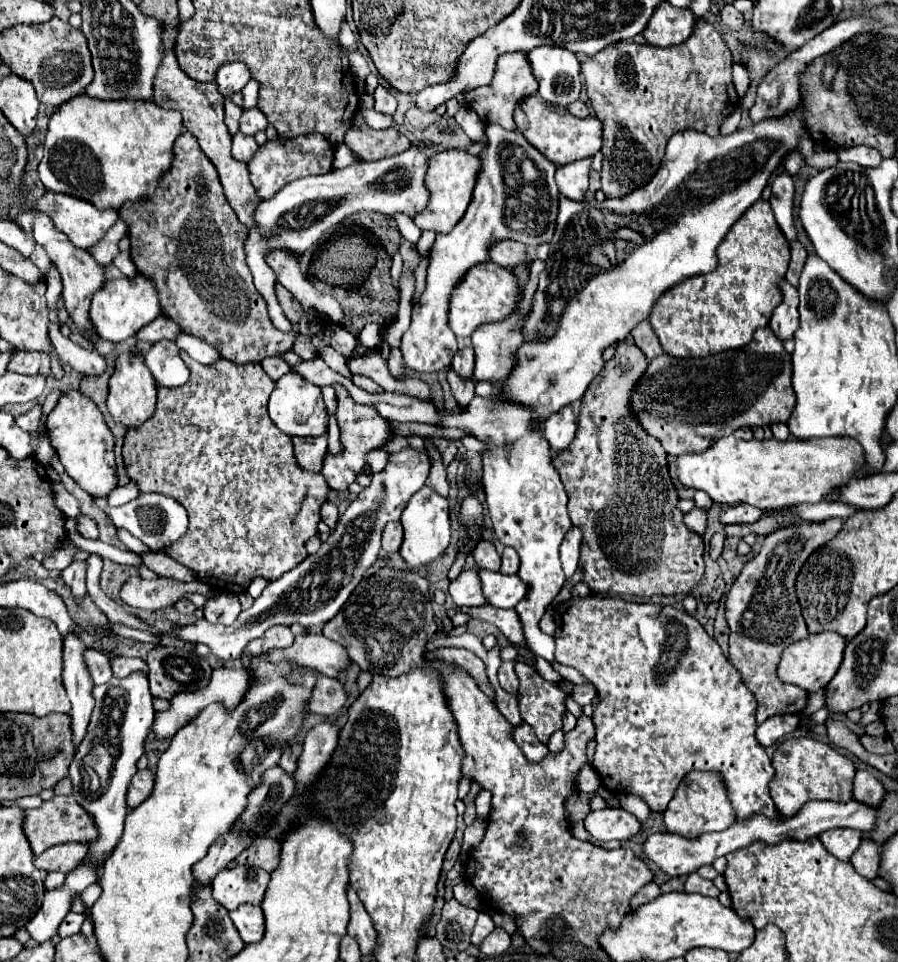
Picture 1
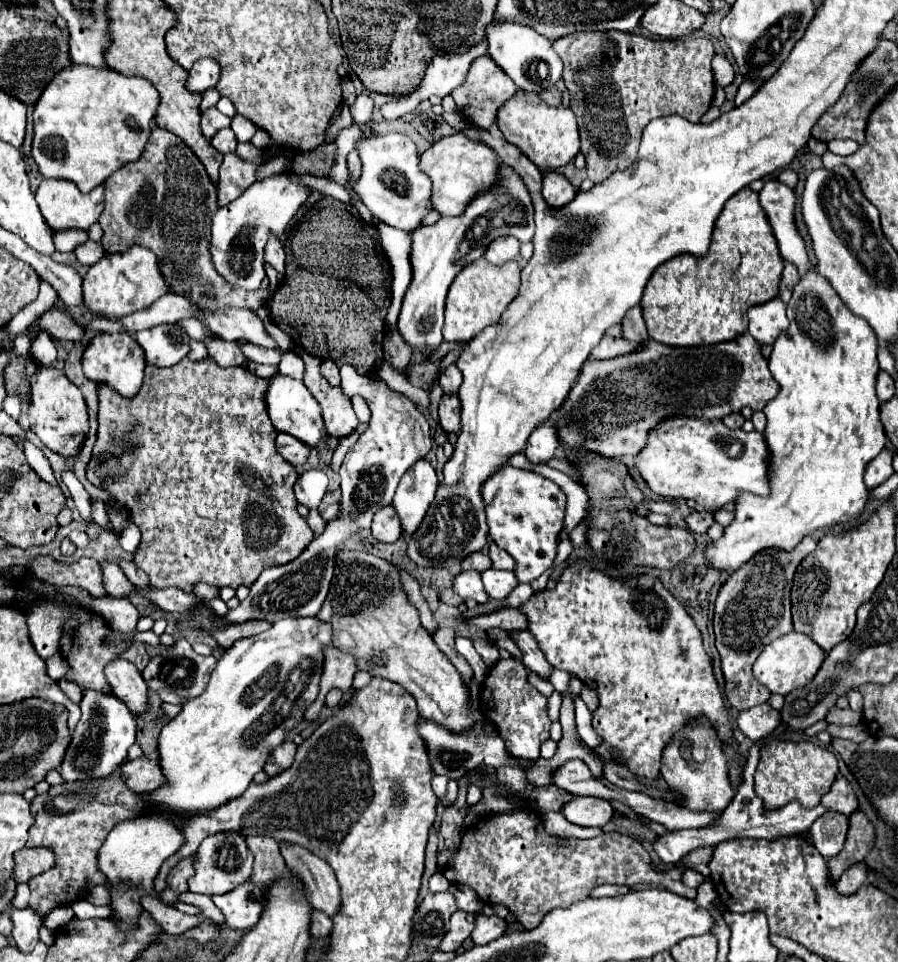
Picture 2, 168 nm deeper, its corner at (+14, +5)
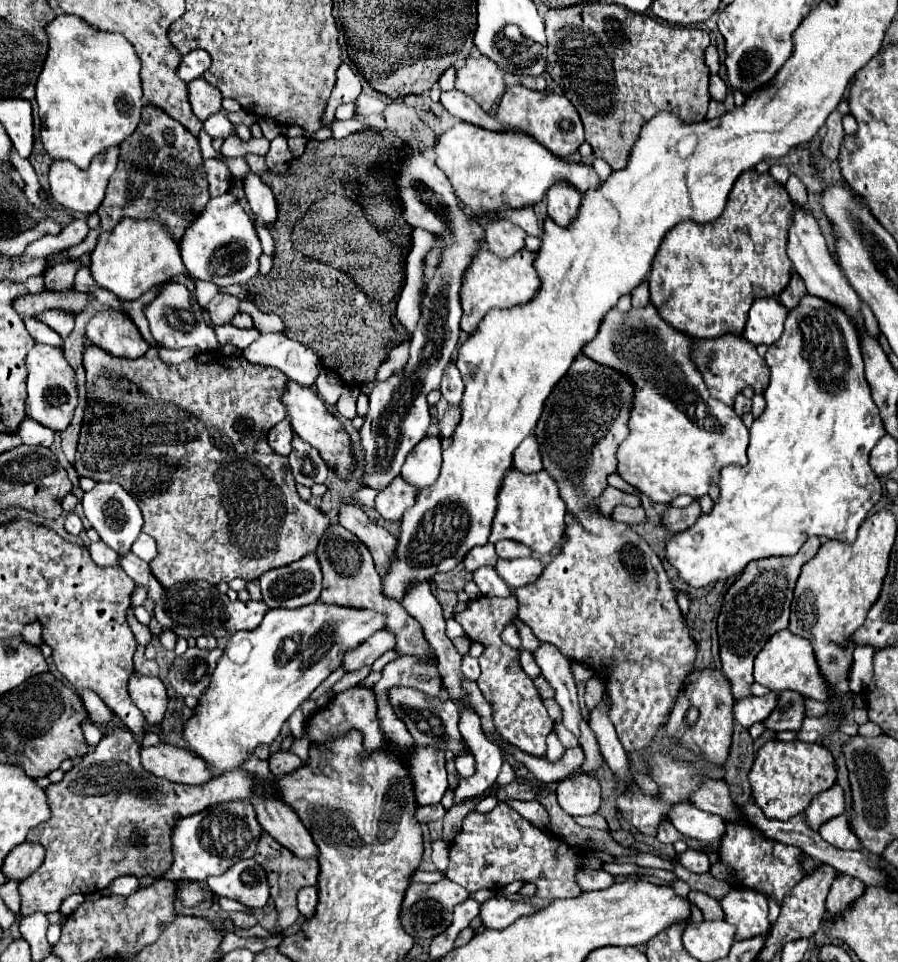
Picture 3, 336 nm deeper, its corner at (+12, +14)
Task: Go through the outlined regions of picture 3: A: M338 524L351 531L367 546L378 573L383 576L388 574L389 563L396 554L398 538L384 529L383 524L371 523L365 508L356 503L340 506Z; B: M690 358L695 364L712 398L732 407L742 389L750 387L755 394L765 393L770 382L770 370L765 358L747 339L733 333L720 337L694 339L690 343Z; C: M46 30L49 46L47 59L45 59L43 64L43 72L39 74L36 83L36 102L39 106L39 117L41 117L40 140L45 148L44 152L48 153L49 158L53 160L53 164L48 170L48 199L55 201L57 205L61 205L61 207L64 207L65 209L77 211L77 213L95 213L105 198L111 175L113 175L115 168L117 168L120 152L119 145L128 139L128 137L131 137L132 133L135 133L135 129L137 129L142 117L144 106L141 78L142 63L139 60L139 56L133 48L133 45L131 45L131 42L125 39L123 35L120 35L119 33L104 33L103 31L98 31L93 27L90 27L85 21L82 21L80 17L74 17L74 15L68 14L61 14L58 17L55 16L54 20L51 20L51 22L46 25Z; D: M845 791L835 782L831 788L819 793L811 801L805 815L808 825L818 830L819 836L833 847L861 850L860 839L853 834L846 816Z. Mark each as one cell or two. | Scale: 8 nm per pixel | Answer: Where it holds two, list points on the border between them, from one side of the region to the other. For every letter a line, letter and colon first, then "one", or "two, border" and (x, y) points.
A: one
B: one
C: two, border (118, 148), (116, 146), (107, 148), (83, 169), (67, 160), (53, 160)
D: two, border (845, 814), (832, 816), (818, 829)

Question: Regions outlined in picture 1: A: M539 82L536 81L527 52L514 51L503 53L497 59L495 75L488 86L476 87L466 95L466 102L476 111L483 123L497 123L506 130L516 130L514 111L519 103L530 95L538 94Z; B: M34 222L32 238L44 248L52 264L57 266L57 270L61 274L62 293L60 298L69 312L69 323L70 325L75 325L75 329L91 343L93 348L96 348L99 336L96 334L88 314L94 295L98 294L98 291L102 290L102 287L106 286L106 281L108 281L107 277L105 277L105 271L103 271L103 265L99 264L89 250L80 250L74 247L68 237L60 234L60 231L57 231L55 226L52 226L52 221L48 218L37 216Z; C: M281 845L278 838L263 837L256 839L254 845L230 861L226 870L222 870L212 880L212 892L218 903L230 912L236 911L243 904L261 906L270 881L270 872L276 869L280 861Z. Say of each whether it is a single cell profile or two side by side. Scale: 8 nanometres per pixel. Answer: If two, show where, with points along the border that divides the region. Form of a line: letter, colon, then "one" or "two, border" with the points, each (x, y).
A: one
B: one
C: two, border (226, 870), (243, 864), (257, 866), (269, 872)

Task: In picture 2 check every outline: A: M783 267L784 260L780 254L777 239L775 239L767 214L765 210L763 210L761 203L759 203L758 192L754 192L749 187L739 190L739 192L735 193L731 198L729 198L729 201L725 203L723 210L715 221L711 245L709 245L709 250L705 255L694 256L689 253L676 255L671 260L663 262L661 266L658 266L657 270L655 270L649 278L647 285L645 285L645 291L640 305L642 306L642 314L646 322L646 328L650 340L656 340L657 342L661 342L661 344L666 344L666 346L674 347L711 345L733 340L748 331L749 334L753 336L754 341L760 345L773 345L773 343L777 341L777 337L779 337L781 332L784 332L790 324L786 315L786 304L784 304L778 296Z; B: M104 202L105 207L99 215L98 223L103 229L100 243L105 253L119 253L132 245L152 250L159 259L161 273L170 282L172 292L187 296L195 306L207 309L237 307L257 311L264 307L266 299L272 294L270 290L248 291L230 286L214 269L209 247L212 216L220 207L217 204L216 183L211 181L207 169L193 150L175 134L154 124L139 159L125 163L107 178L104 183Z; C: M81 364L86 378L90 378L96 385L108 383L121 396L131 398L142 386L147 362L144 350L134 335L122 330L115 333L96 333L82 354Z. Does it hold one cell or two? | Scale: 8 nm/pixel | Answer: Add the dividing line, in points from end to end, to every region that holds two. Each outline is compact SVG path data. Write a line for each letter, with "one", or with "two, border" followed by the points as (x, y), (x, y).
A: two, border (777, 296), (753, 305), (746, 312), (748, 330)
B: one
C: one

